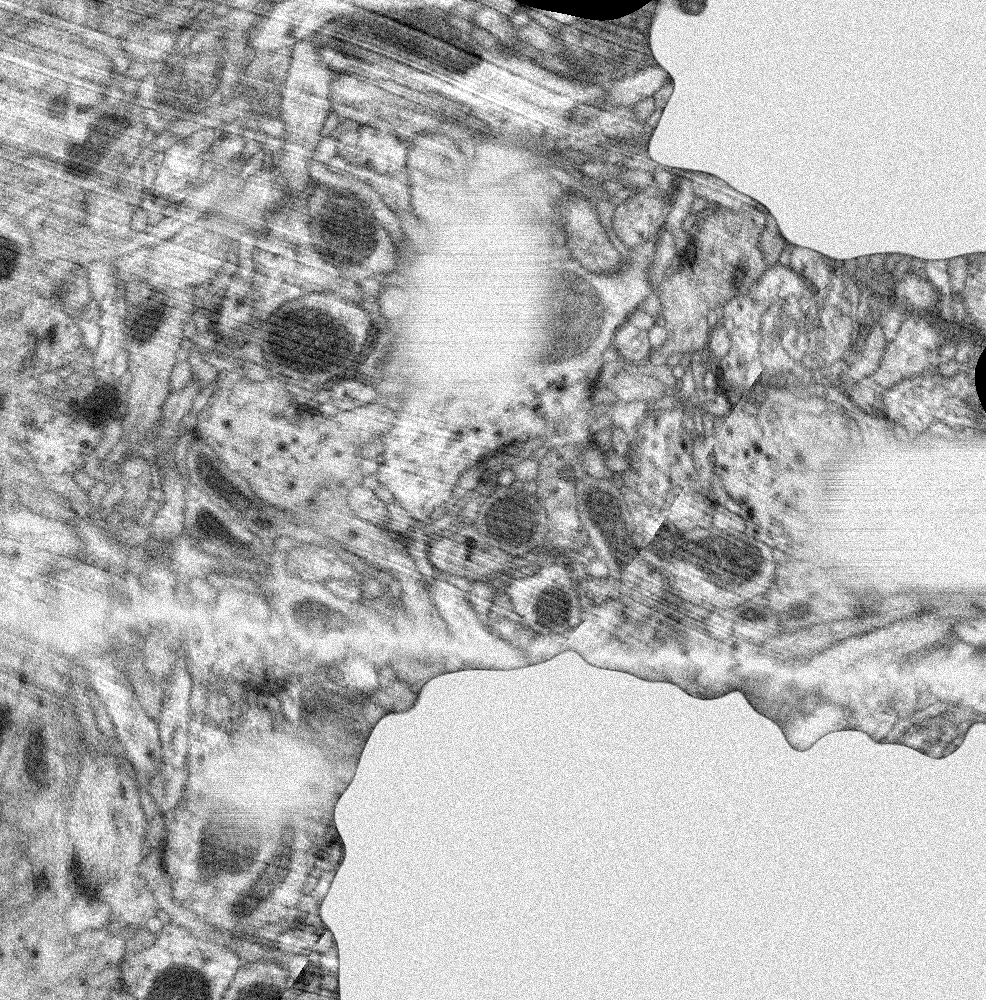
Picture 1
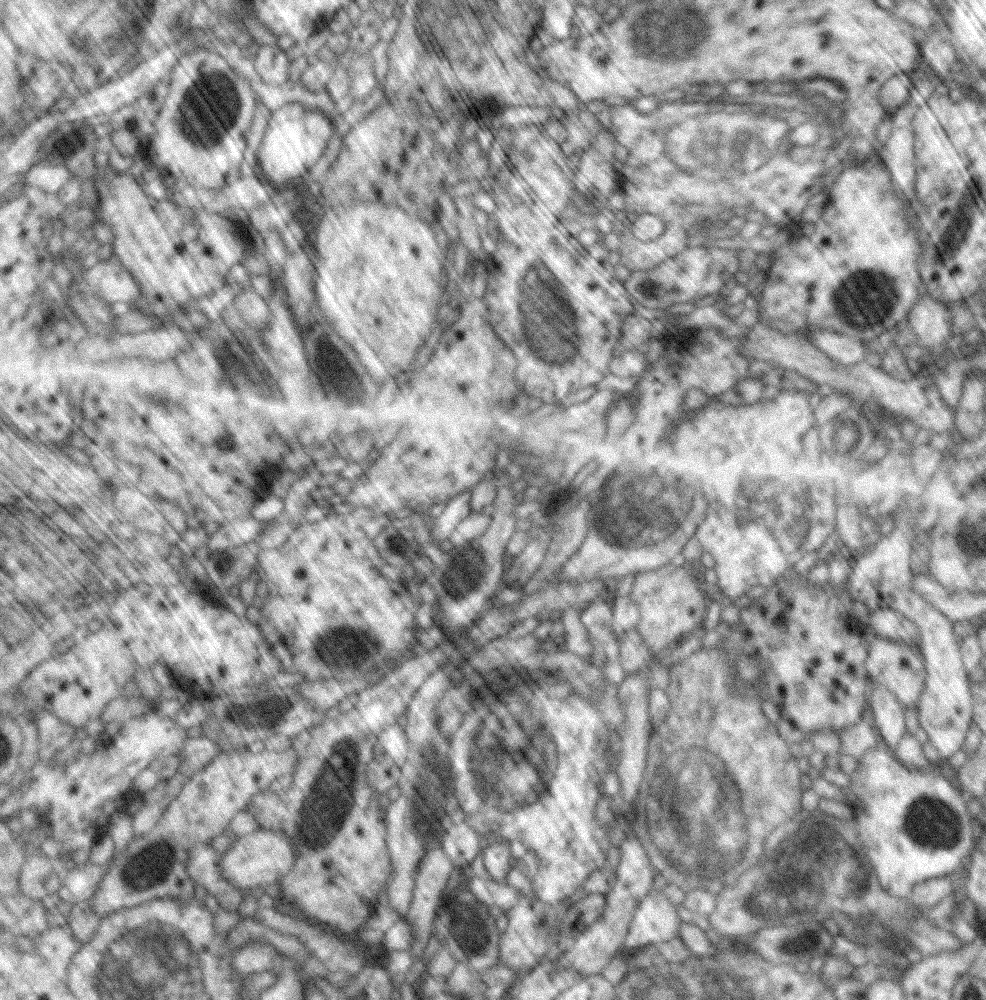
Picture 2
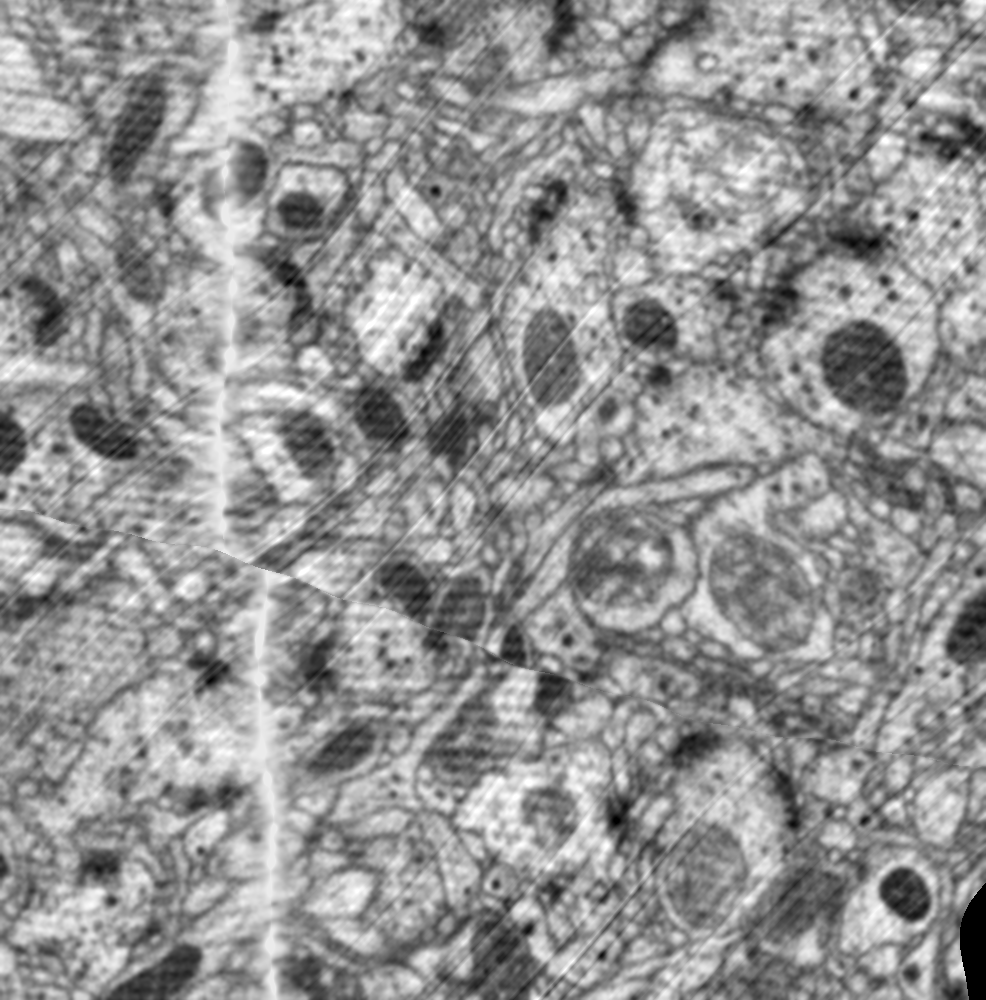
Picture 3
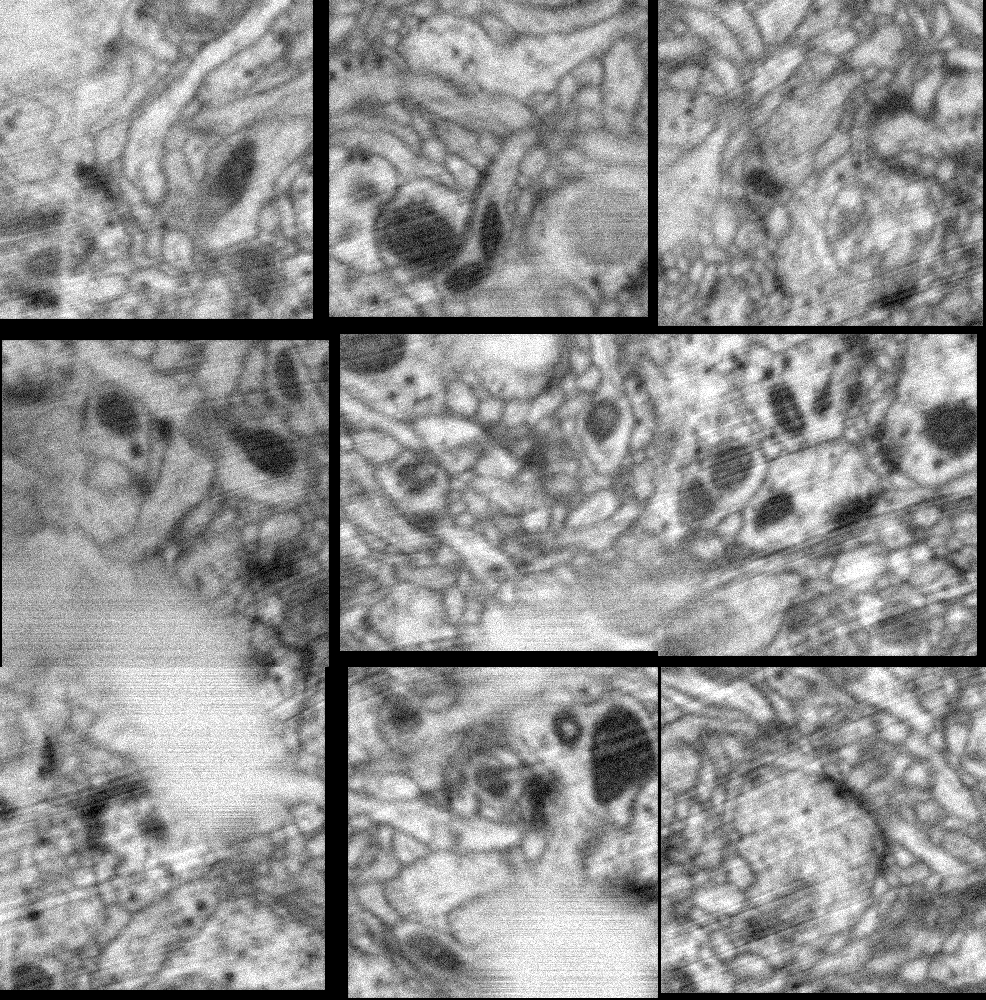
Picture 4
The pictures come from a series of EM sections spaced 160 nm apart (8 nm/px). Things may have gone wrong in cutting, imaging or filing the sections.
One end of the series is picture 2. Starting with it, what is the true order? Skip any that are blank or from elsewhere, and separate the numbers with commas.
2, 3, 4, 1

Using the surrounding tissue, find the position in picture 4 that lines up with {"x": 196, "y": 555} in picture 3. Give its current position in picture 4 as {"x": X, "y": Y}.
{"x": 259, "y": 523}

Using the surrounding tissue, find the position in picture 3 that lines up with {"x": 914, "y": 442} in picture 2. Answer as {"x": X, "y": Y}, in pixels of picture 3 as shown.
{"x": 946, "y": 531}

